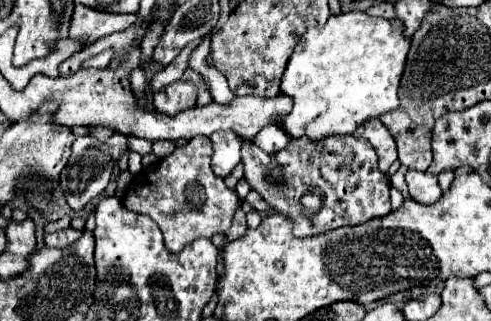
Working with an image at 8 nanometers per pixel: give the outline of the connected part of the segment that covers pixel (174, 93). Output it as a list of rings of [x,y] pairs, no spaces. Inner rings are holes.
[[[176,81],[154,93],[154,109],[164,115],[178,115],[180,111],[194,107],[198,87],[192,81]]]

